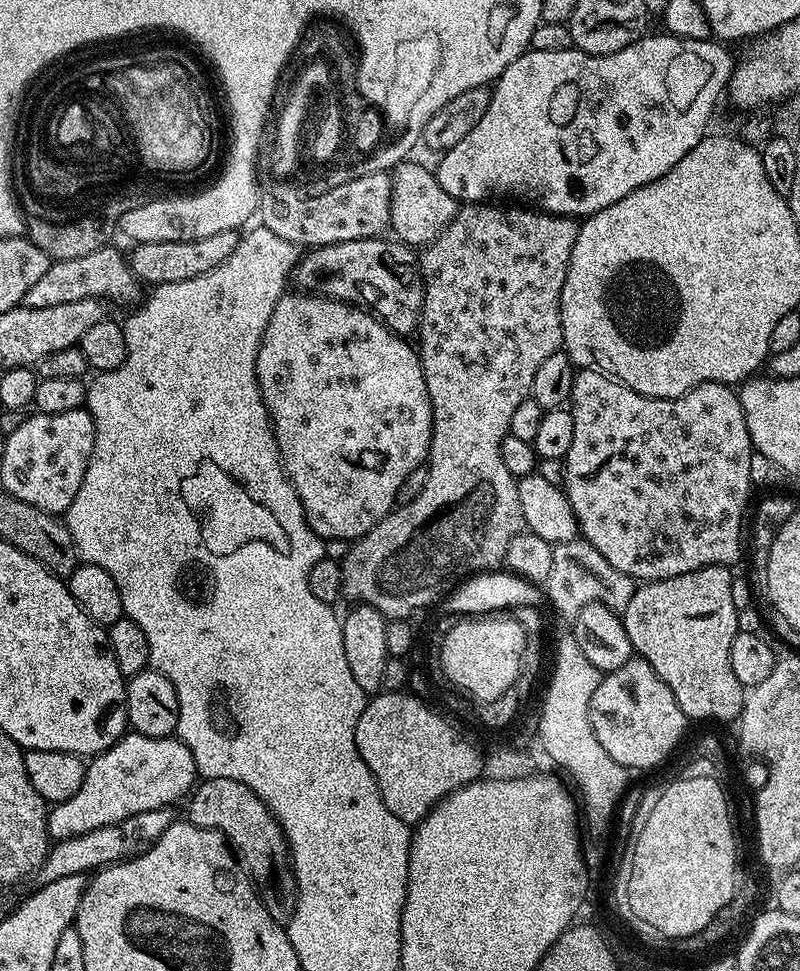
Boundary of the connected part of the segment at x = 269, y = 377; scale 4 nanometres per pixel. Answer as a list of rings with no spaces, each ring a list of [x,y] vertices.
[[[292,290],[281,296],[279,302],[274,306],[274,314],[270,314],[270,322],[264,331],[264,337],[260,343],[258,358],[256,359],[256,377],[260,383],[260,393],[264,399],[264,405],[268,407],[268,418],[272,421],[272,431],[276,433],[276,445],[280,447],[280,458],[284,465],[284,471],[287,472],[288,479],[292,481],[292,485],[296,487],[296,492],[300,495],[300,501],[304,507],[304,513],[308,519],[309,526],[311,526],[325,541],[348,540],[347,542],[352,542],[357,538],[366,535],[379,520],[384,519],[389,512],[393,511],[394,505],[397,503],[396,495],[399,494],[400,487],[407,482],[408,475],[410,475],[419,464],[421,467],[428,459],[428,447],[432,441],[432,403],[430,402],[430,394],[426,390],[426,378],[424,377],[424,368],[420,365],[419,351],[417,351],[413,345],[411,348],[408,343],[409,341],[405,339],[405,337],[398,336],[395,332],[390,331],[389,328],[384,325],[383,320],[376,319],[371,312],[354,304],[346,304],[342,300],[332,300],[328,296],[321,296],[303,290]]]

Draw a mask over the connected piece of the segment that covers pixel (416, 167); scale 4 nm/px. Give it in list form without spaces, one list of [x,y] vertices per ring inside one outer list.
[[[409,158],[391,169],[392,201],[390,202],[391,231],[399,243],[409,246],[427,246],[444,233],[444,227],[456,216],[458,202],[438,182],[435,171],[424,164],[415,164]]]

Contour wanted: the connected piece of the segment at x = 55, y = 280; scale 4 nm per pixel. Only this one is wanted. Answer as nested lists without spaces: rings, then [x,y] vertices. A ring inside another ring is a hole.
[[[112,247],[99,248],[82,258],[49,263],[46,274],[42,274],[42,278],[38,278],[37,284],[27,292],[24,304],[30,308],[62,306],[62,302],[78,302],[78,298],[93,296],[95,300],[111,302],[113,305],[114,303],[135,305],[141,299],[141,281],[137,280],[132,272],[125,253],[122,254]]]

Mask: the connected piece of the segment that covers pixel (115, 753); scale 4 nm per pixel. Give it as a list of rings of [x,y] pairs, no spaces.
[[[129,731],[105,752],[91,757],[78,794],[48,808],[48,835],[59,842],[98,830],[98,826],[117,824],[139,812],[167,808],[175,805],[179,796],[187,797],[197,780],[194,758],[180,739],[150,738]]]

